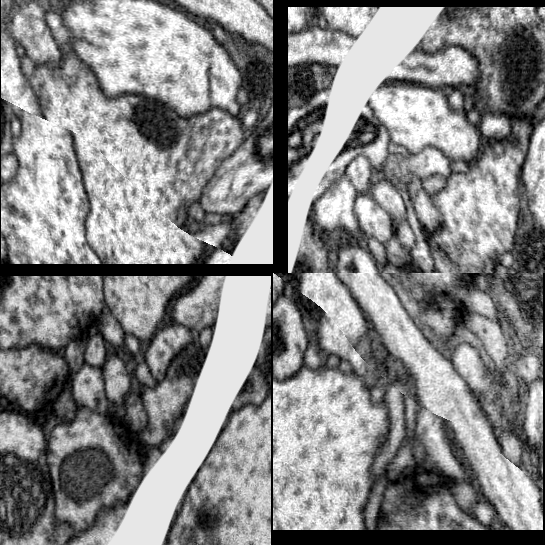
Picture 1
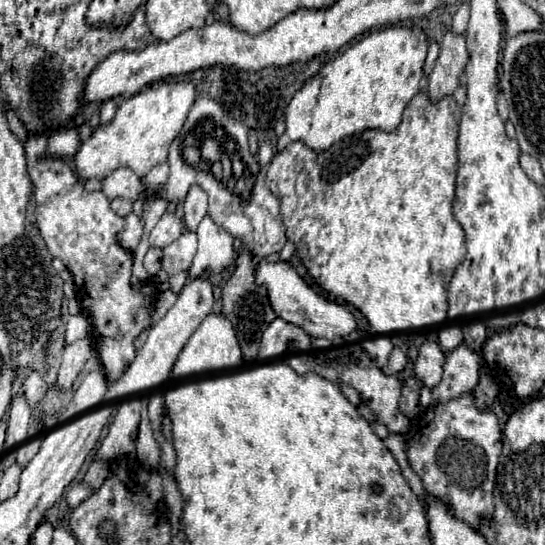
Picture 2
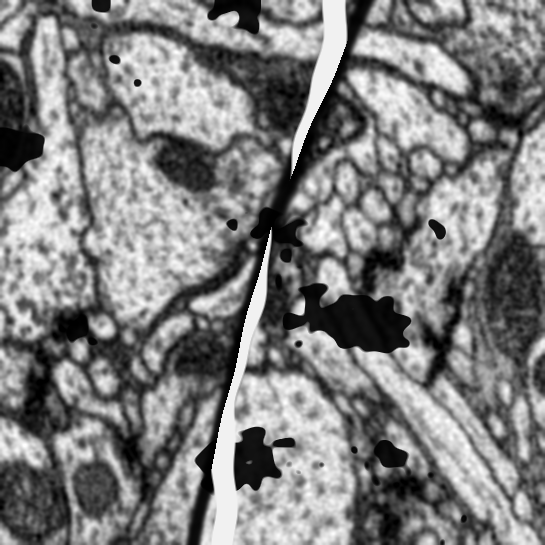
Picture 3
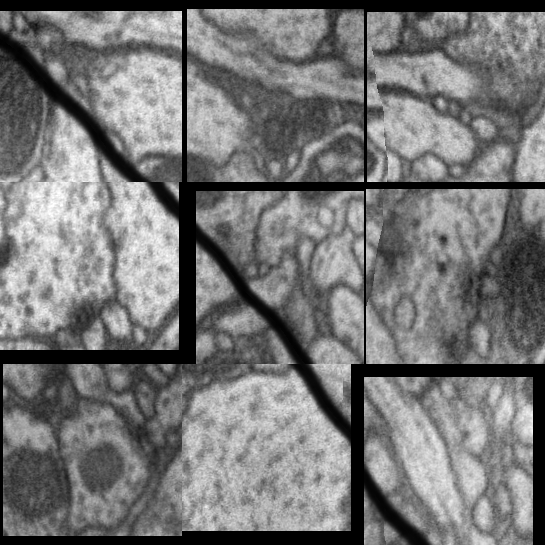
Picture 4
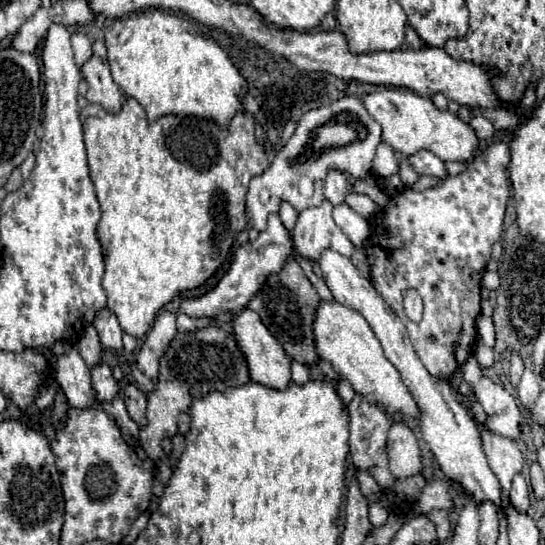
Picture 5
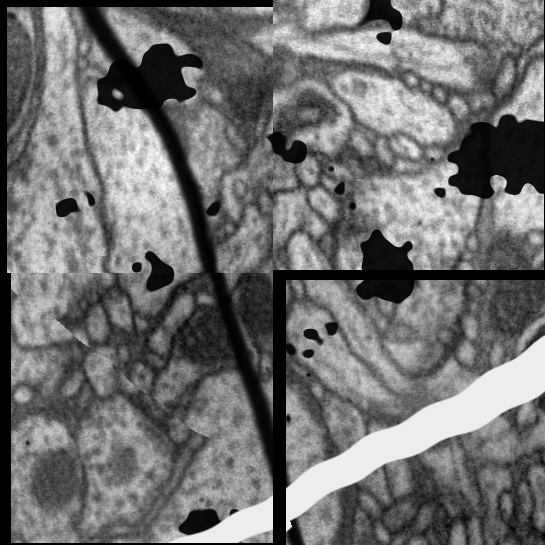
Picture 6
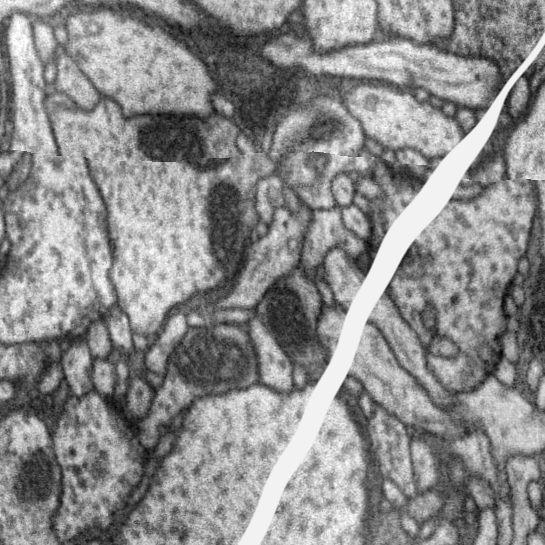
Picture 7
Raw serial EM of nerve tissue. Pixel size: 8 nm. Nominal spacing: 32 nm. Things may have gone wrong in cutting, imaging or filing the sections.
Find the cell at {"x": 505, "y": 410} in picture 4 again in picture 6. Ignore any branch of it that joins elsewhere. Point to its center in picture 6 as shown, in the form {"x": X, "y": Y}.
{"x": 526, "y": 415}

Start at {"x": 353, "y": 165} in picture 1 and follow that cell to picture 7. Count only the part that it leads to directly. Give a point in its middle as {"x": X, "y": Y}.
{"x": 343, "y": 189}

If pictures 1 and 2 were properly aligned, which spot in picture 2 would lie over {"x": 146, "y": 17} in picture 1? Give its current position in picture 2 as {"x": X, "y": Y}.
{"x": 371, "y": 53}

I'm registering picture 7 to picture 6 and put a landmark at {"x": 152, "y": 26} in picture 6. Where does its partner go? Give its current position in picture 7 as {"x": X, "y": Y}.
{"x": 168, "y": 41}

